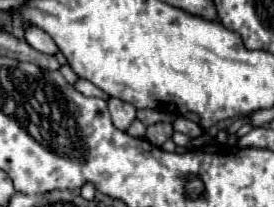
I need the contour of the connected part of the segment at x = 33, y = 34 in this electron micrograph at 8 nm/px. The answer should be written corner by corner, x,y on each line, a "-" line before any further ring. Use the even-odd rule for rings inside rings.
30,25
30,27
24,31
24,37
26,37
26,41
28,41
34,49
38,49
38,51
42,51
42,53
54,55
54,53
58,51
58,47
56,47
56,43
52,41
52,37
50,37
48,33
44,33
42,29
34,27
34,25

